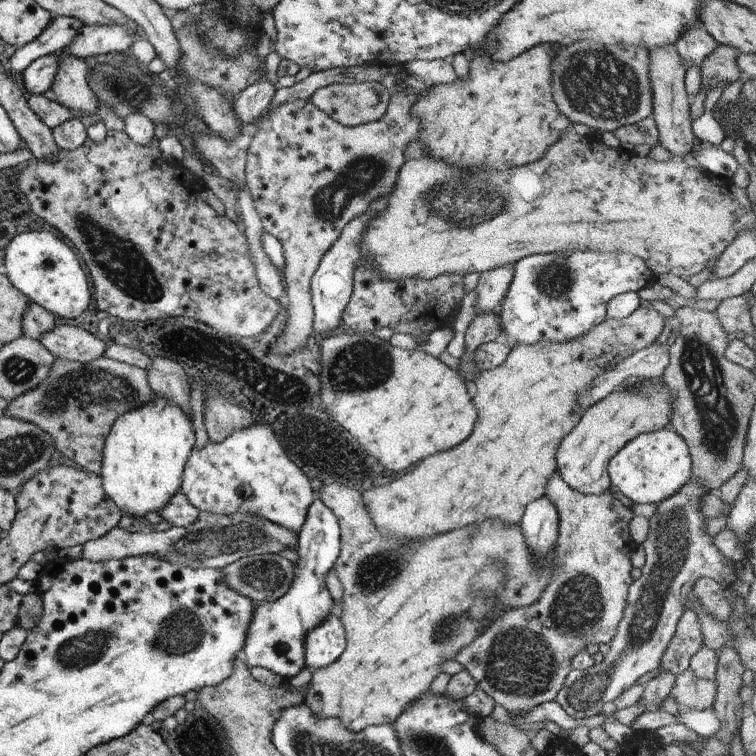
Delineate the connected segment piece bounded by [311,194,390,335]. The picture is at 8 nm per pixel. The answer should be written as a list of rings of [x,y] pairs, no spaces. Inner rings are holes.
[[[390,194],[380,196],[368,206],[368,210],[364,214],[360,214],[360,216],[356,216],[348,222],[338,240],[322,257],[320,266],[318,266],[318,270],[316,270],[311,280],[311,301],[315,314],[313,318],[314,334],[328,335],[343,328],[342,313],[352,294],[355,266],[363,255],[362,234],[364,234],[368,222],[374,216],[378,216],[378,212],[382,212],[386,208],[388,198],[390,198]]]

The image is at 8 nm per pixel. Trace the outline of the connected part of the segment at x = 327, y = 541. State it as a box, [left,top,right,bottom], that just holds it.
[242,496,341,680]

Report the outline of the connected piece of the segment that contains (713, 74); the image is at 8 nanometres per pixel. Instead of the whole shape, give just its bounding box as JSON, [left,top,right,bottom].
[701,44,740,90]

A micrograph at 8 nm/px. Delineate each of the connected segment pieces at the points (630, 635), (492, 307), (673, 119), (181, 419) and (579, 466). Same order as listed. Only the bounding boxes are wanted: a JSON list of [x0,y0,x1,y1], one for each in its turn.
[[555,480,736,720],[474,264,514,316],[648,44,696,157],[100,396,196,520],[556,377,672,495]]

